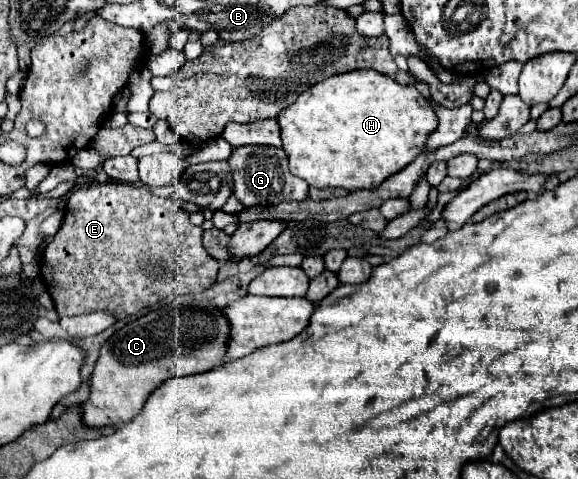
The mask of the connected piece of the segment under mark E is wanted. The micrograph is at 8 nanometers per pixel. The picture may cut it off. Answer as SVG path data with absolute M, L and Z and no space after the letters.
M98 183L74 189L66 203L60 231L44 249L40 265L48 293L60 317L106 311L116 319L138 313L168 295L196 295L214 285L220 263L204 249L202 229L192 225L188 213L168 197L158 197L146 185Z

